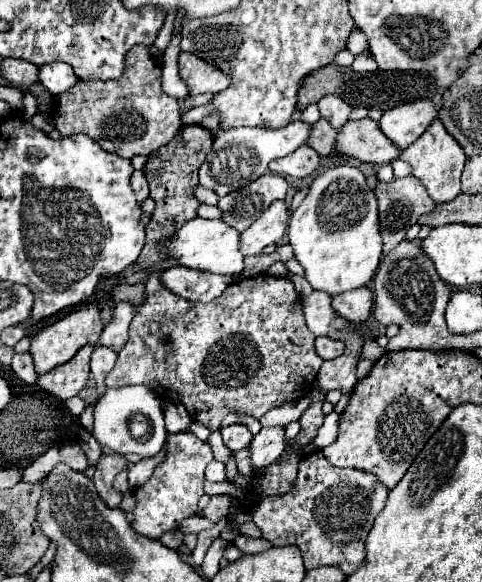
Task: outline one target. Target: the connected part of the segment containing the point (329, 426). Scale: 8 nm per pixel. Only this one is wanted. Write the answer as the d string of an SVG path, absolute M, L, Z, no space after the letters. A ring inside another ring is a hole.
M333 410L331 414L325 416L325 422L323 422L323 426L319 428L313 444L319 446L321 450L323 450L325 446L329 446L329 444L337 438L337 424L339 424L339 414Z

